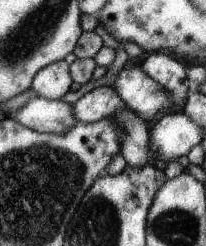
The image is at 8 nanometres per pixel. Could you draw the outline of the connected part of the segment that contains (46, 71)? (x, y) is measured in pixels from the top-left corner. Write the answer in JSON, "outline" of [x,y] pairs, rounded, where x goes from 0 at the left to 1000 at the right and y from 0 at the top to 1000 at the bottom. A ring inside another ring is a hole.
{"outline":[[[301,240],[248,252],[184,285],[136,366],[160,390],[286,402],[335,366],[345,333],[335,264]]]}

